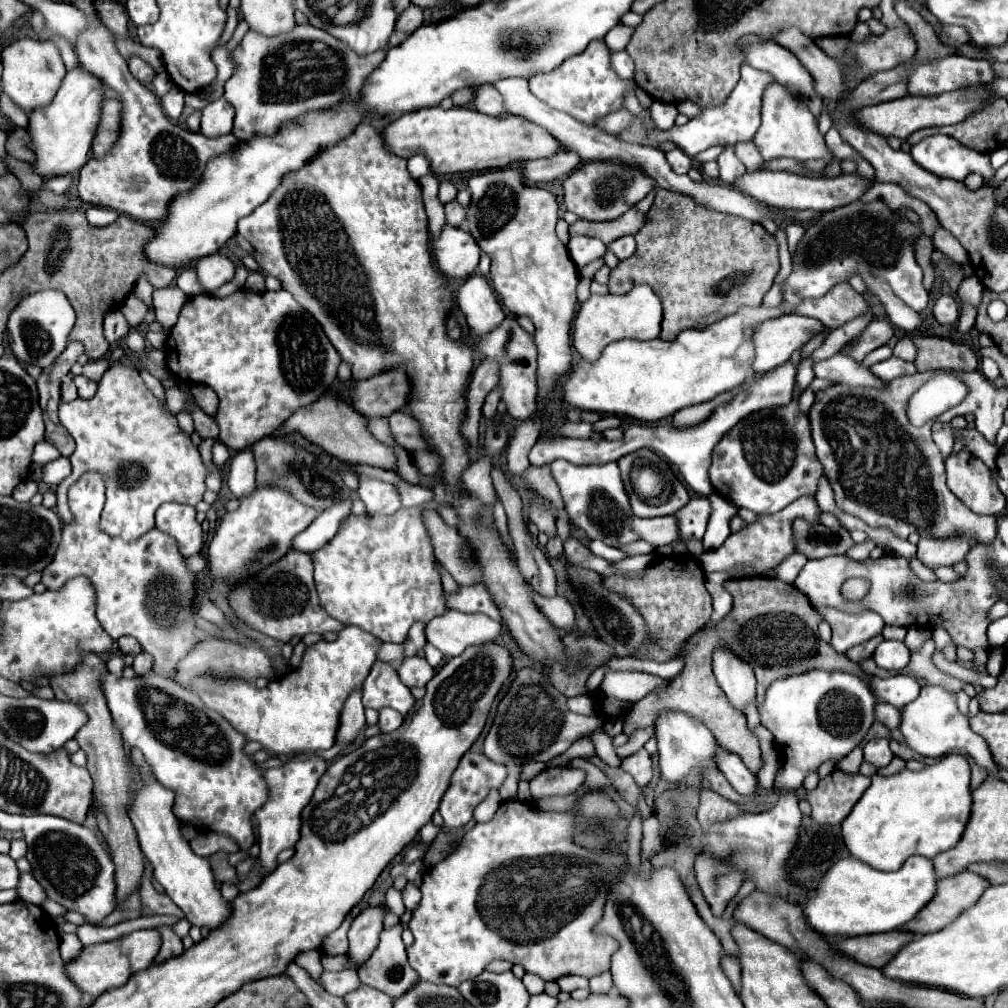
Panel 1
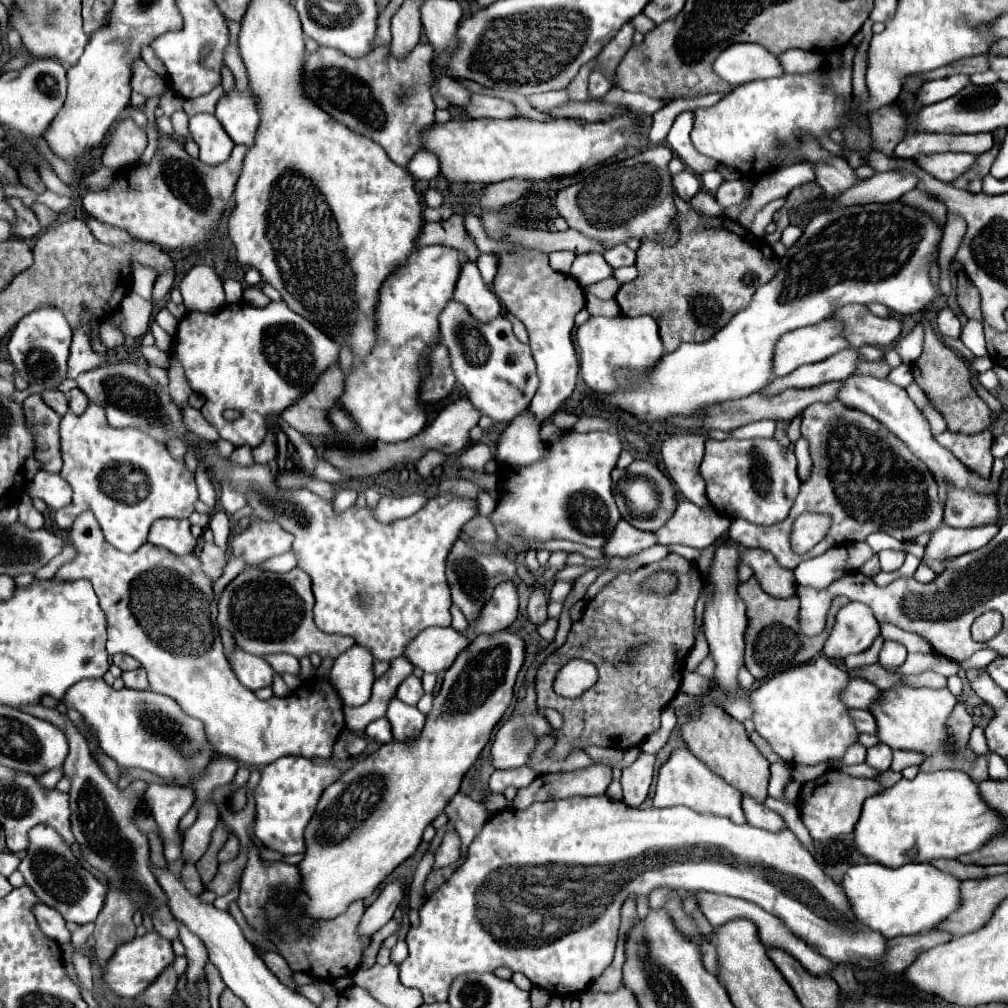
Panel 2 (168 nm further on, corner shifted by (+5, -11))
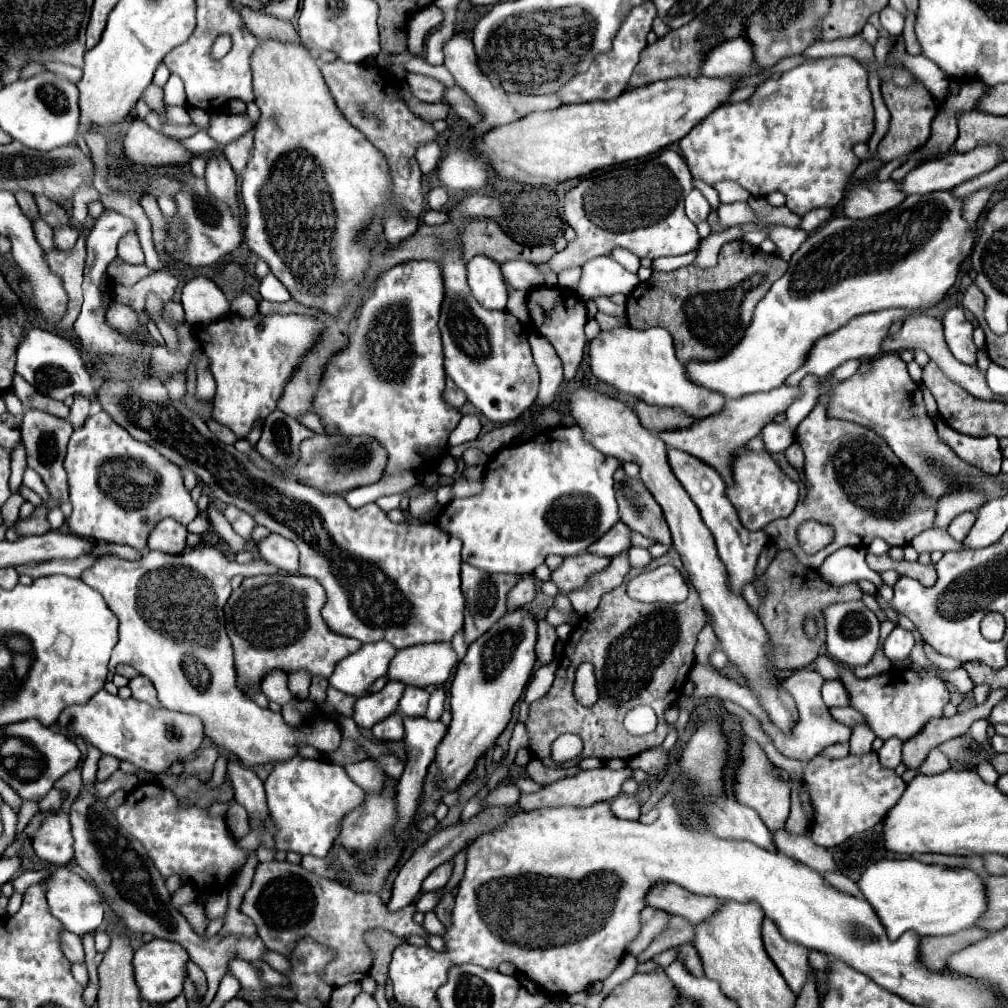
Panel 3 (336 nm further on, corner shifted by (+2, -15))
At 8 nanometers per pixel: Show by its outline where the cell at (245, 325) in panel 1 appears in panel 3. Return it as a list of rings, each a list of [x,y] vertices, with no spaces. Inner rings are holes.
[[[259,314],[251,320],[229,316],[199,328],[197,338],[211,360],[211,372],[217,382],[213,418],[229,426],[239,438],[245,438],[257,418],[265,418],[277,408],[283,384],[291,378],[299,358],[317,342],[321,332],[323,326],[315,318],[299,314]]]

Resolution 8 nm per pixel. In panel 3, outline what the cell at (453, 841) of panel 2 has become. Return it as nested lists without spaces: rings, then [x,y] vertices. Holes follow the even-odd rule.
[[[445,862],[445,864],[437,866],[437,868],[423,880],[421,890],[423,890],[423,892],[431,892],[431,890],[443,888],[443,886],[449,882],[451,872],[453,872],[453,862]]]

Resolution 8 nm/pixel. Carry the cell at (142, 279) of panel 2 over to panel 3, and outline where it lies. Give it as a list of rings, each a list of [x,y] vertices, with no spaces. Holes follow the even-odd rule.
[[[129,232],[119,240],[119,258],[129,264],[145,262],[145,256],[143,256],[143,250],[141,250],[141,244],[139,244],[139,238],[135,232]]]

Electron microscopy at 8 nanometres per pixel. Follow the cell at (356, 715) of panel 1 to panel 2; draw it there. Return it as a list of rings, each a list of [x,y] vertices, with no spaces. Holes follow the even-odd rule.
[[[354,646],[334,660],[330,680],[336,684],[344,706],[362,706],[372,692],[372,654],[364,646]]]

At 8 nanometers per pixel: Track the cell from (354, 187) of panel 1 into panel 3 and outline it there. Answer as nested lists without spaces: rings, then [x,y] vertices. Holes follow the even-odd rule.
[[[263,40],[251,56],[251,68],[261,118],[255,126],[255,146],[241,182],[245,240],[287,286],[293,300],[335,316],[369,268],[369,250],[357,244],[357,236],[373,218],[383,220],[383,208],[379,208],[379,200],[387,192],[383,154],[347,122],[321,76],[317,58],[307,48]]]

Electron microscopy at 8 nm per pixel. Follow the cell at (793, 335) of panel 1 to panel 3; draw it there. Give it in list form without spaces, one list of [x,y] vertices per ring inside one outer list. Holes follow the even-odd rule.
[[[889,308],[883,312],[871,312],[871,316],[859,316],[855,320],[851,320],[851,324],[847,324],[847,328],[839,328],[839,332],[831,334],[831,336],[823,336],[823,340],[819,340],[819,344],[815,344],[815,348],[811,348],[811,356],[807,356],[807,364],[803,368],[799,368],[799,372],[793,372],[785,384],[787,386],[797,386],[801,382],[803,376],[807,374],[815,374],[819,378],[825,378],[827,374],[831,374],[837,366],[841,366],[843,362],[857,358],[857,360],[867,360],[867,358],[875,358],[881,354],[881,344],[889,332],[889,326],[893,322],[903,322],[909,316],[917,314],[917,310],[905,310],[905,308]]]

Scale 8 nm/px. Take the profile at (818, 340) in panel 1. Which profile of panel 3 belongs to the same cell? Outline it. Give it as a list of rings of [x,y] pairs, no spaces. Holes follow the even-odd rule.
[[[669,448],[667,456],[669,456],[669,464],[671,464],[671,470],[673,470],[675,478],[683,484],[685,492],[689,494],[689,498],[693,500],[693,504],[699,508],[705,526],[711,530],[711,534],[715,538],[717,552],[719,552],[719,558],[723,558],[723,564],[727,568],[731,588],[735,592],[741,592],[743,584],[747,584],[747,582],[751,582],[755,578],[757,558],[759,558],[761,550],[765,548],[765,544],[769,542],[767,532],[763,532],[763,530],[751,532],[751,530],[743,528],[743,524],[739,522],[739,516],[737,516],[735,508],[731,506],[727,494],[725,494],[725,482],[715,472],[715,468],[711,468],[709,464],[697,460],[695,456],[685,454],[681,450],[675,450],[675,448]]]

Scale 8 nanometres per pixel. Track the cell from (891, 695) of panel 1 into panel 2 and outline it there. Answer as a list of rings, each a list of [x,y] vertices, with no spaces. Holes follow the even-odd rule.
[[[852,678],[840,698],[848,708],[870,708],[876,700],[882,698],[882,690],[874,684],[868,684],[866,680]]]

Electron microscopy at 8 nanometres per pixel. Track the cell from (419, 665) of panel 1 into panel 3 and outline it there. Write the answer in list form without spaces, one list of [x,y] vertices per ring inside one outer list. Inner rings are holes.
[[[405,688],[403,698],[399,700],[399,710],[403,712],[403,716],[425,716],[427,710],[427,700],[429,700],[429,692],[425,688]]]

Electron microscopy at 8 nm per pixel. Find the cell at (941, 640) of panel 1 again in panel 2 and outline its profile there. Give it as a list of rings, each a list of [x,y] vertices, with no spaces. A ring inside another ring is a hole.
[[[984,649],[976,652],[968,660],[960,662],[959,665],[963,670],[973,667],[985,667],[997,658],[996,652],[990,649]]]

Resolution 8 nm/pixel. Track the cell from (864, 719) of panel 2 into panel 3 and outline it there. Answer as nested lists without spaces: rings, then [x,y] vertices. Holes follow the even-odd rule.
[[[851,706],[831,708],[831,710],[829,710],[829,714],[831,714],[835,720],[839,720],[841,724],[847,724],[849,728],[853,728],[853,726],[855,726],[855,724],[859,724],[859,722],[865,722],[865,718],[863,718],[859,712],[855,712]]]

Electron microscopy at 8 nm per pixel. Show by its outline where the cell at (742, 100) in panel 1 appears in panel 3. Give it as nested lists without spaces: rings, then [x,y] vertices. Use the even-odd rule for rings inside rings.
[[[839,56],[839,58],[819,58],[819,60],[813,60],[813,58],[807,58],[807,62],[795,66],[793,70],[785,72],[779,80],[765,80],[751,98],[743,100],[743,102],[733,102],[733,104],[725,104],[721,108],[717,108],[713,114],[709,114],[701,124],[697,124],[683,140],[681,140],[681,152],[683,152],[683,158],[691,170],[691,174],[695,178],[701,178],[705,184],[709,186],[715,186],[717,182],[721,180],[735,180],[737,184],[741,184],[745,190],[749,190],[753,196],[757,198],[763,198],[771,192],[783,192],[787,196],[787,208],[795,214],[807,214],[809,210],[813,208],[821,208],[821,206],[837,206],[843,198],[849,181],[853,175],[853,170],[861,164],[861,160],[853,154],[853,146],[857,142],[867,142],[869,136],[871,136],[871,128],[869,126],[875,126],[873,124],[875,116],[873,116],[873,98],[871,98],[871,90],[869,90],[869,84],[867,84],[867,70],[863,64],[859,64],[855,58],[849,58],[849,56]]]

